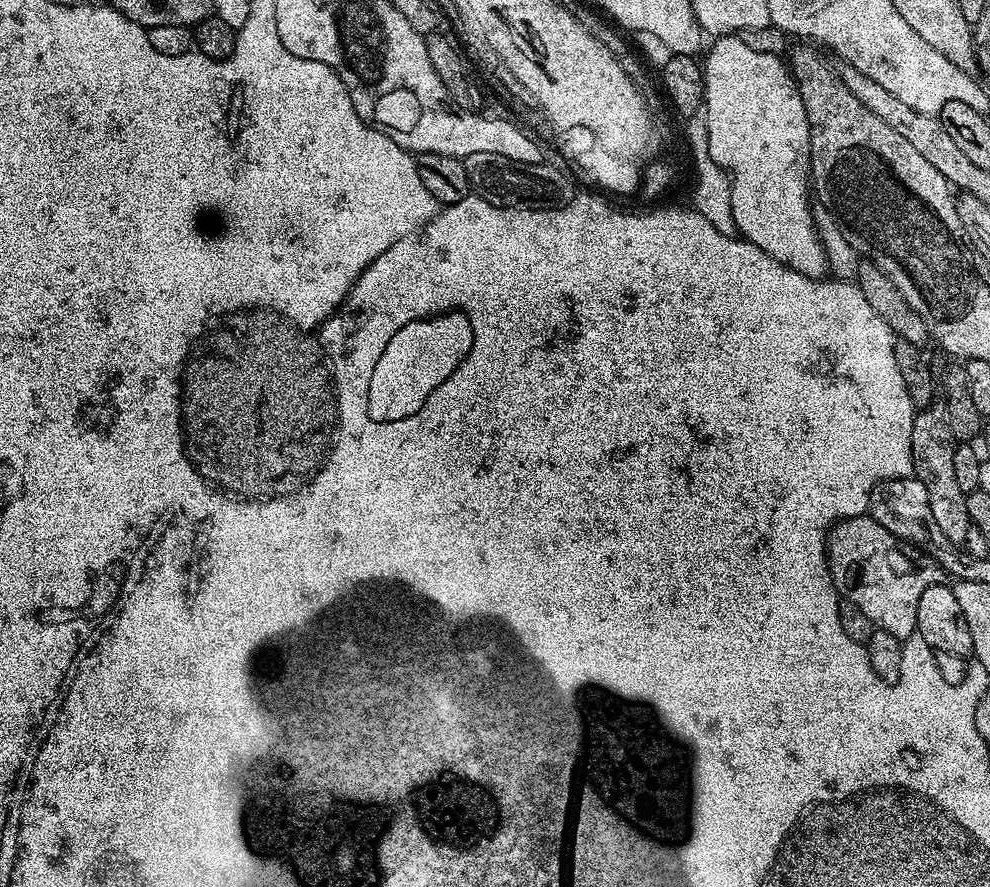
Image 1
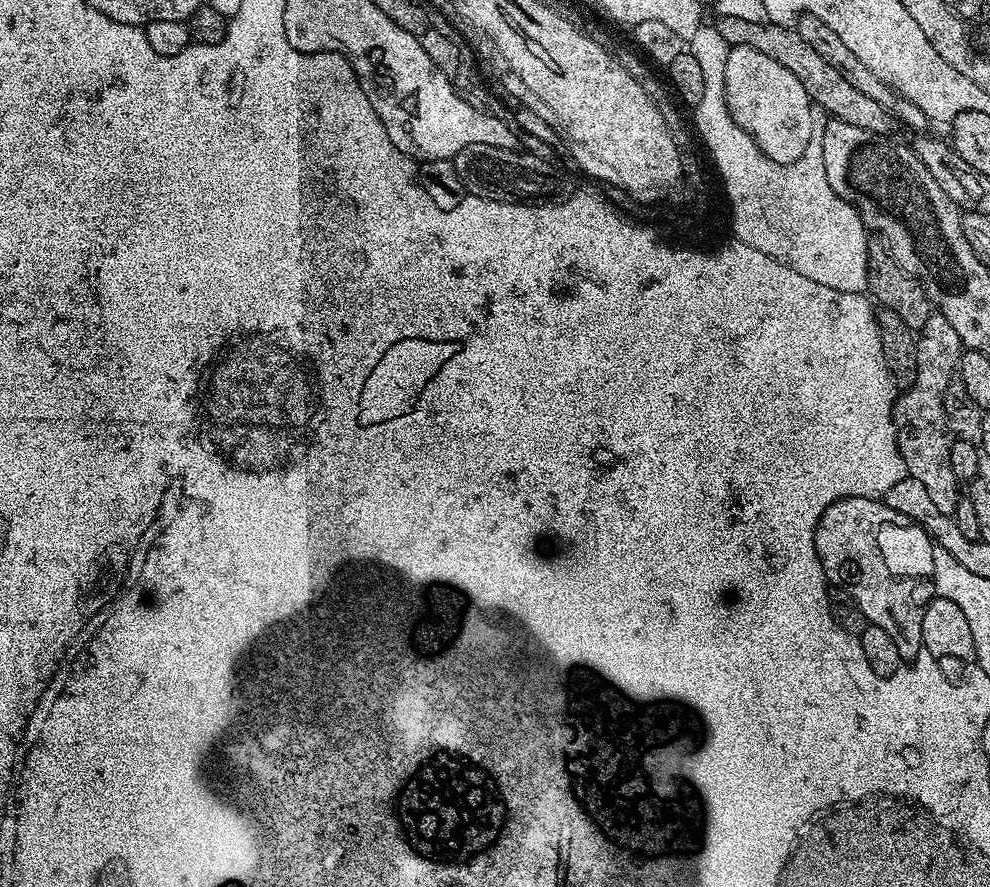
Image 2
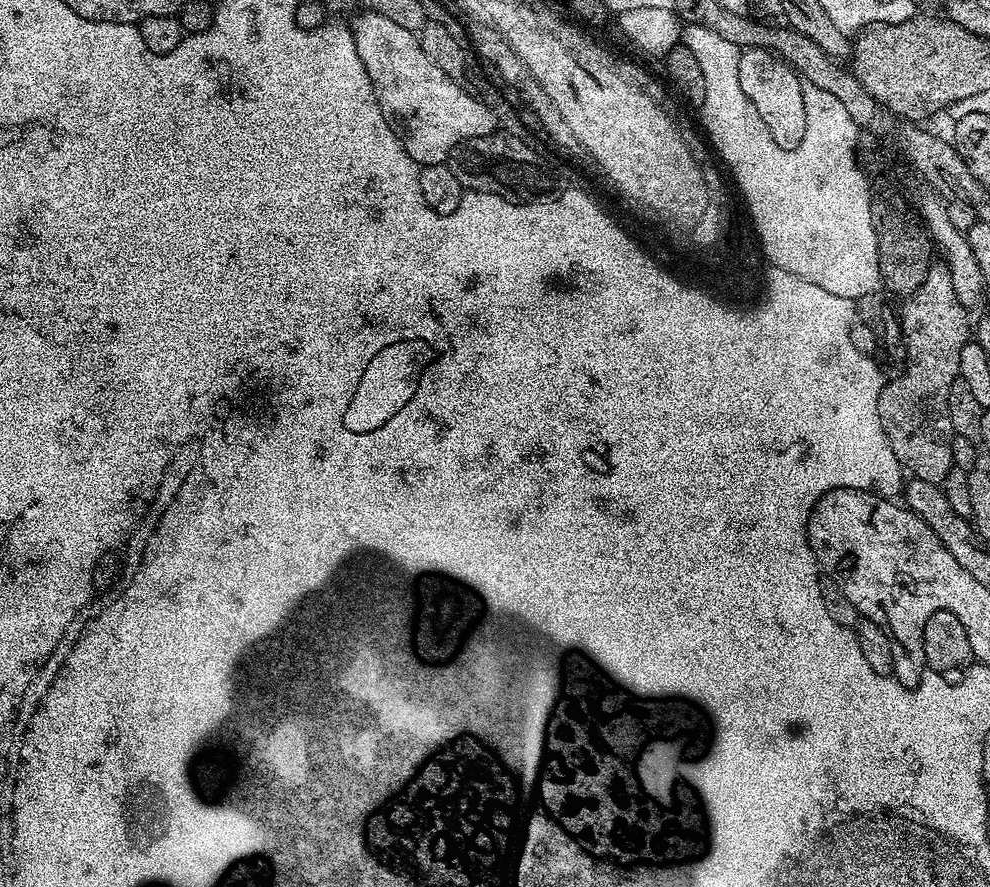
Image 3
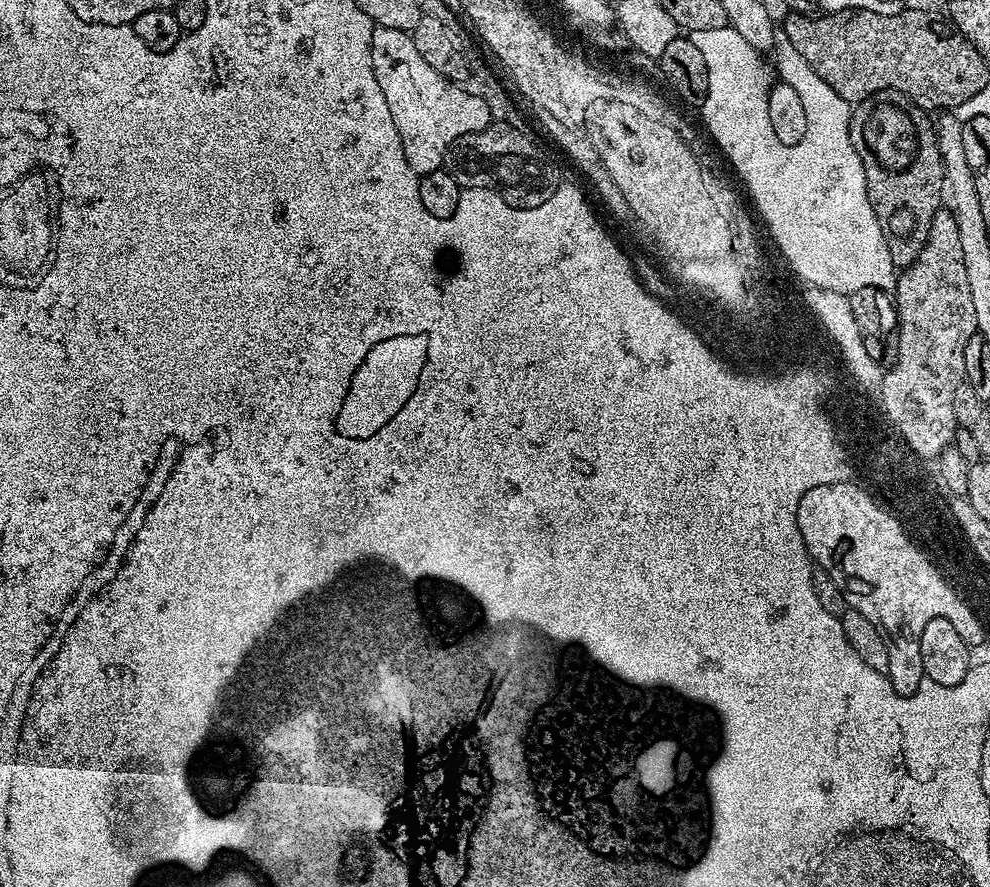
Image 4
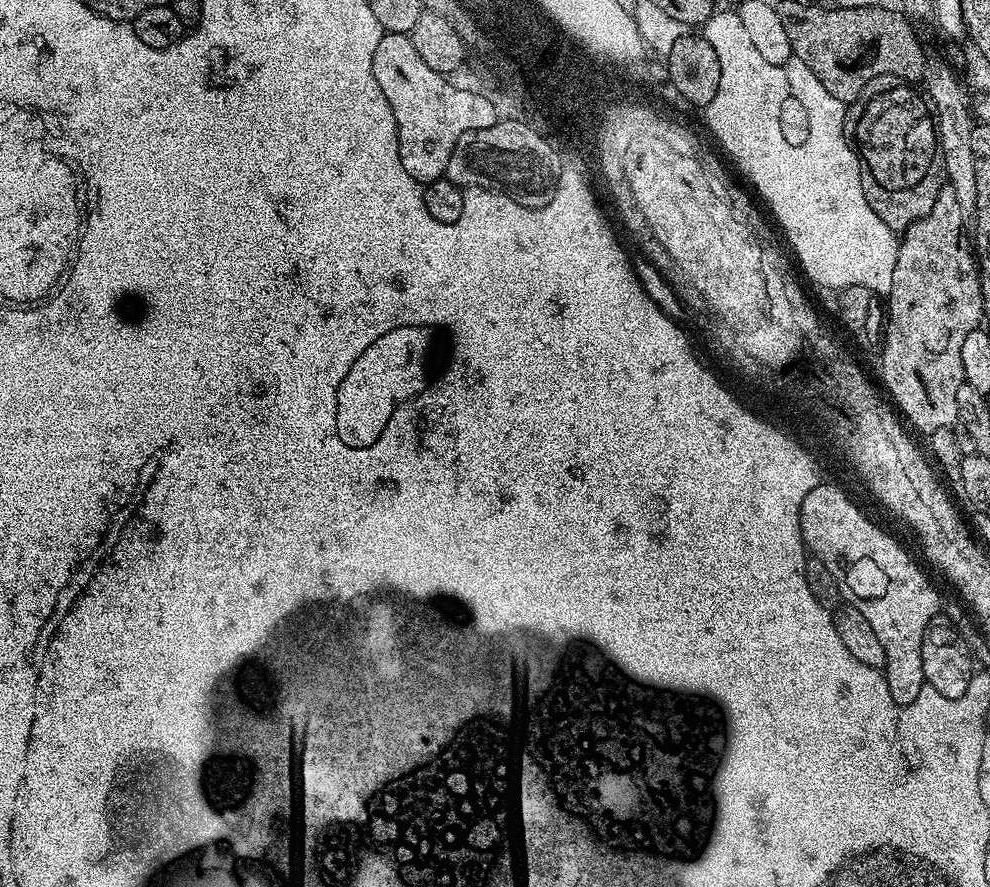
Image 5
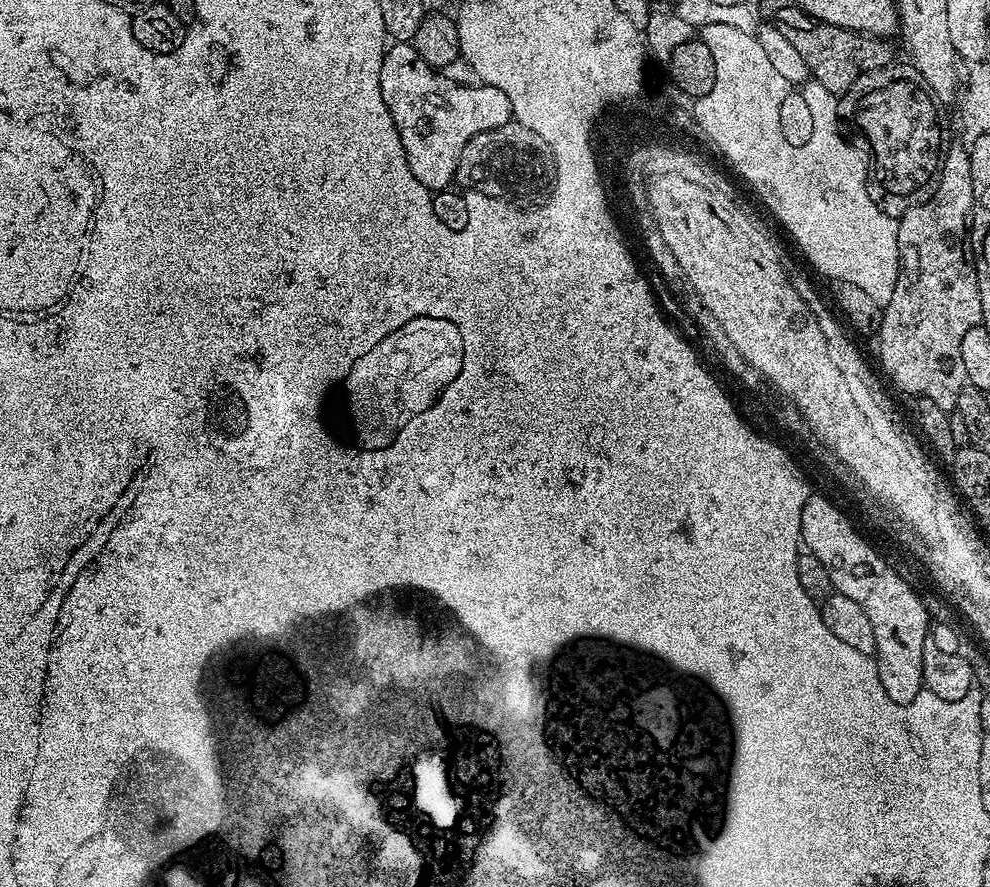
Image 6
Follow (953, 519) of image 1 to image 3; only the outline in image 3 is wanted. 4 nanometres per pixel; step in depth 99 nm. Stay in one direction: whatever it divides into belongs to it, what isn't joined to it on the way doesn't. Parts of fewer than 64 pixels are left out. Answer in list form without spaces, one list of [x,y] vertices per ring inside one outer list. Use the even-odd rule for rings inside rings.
[[[936,262],[929,267],[926,278],[914,294],[903,301],[904,309],[899,309],[900,330],[902,333],[902,356],[908,361],[904,364],[904,373],[889,379],[878,398],[878,418],[882,422],[882,430],[886,430],[886,438],[898,458],[901,469],[912,471],[911,475],[918,480],[931,484],[943,485],[948,477],[952,463],[952,423],[948,417],[948,399],[950,386],[960,375],[960,359],[962,346],[970,343],[970,326],[964,305],[958,302],[958,294],[954,294],[954,282],[943,262]]]

